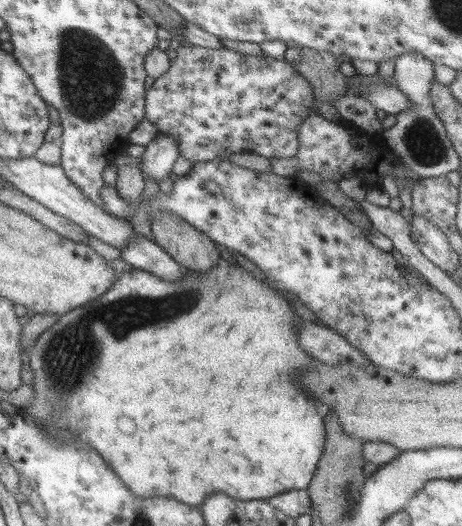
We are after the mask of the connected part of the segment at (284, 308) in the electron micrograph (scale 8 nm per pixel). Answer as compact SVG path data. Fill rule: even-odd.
M214 265L204 273L188 269L188 273L174 283L131 266L128 271L117 277L116 281L112 281L112 285L100 297L64 313L50 329L46 329L35 339L28 354L28 365L34 375L29 386L34 392L34 398L20 413L23 418L42 429L51 441L58 442L60 438L57 436L65 434L70 439L76 437L86 447L94 449L116 473L116 477L130 489L130 493L142 499L170 495L172 499L184 505L200 509L204 497L214 491L220 491L232 499L250 501L266 500L282 492L306 490L313 479L314 470L317 469L325 441L322 417L318 415L314 401L308 399L308 395L304 395L304 391L292 381L294 371L302 365L310 365L312 361L300 347L298 320L302 319L296 315L290 301L284 299L280 292L269 287L267 283L255 279L252 273L245 271L240 265Z

